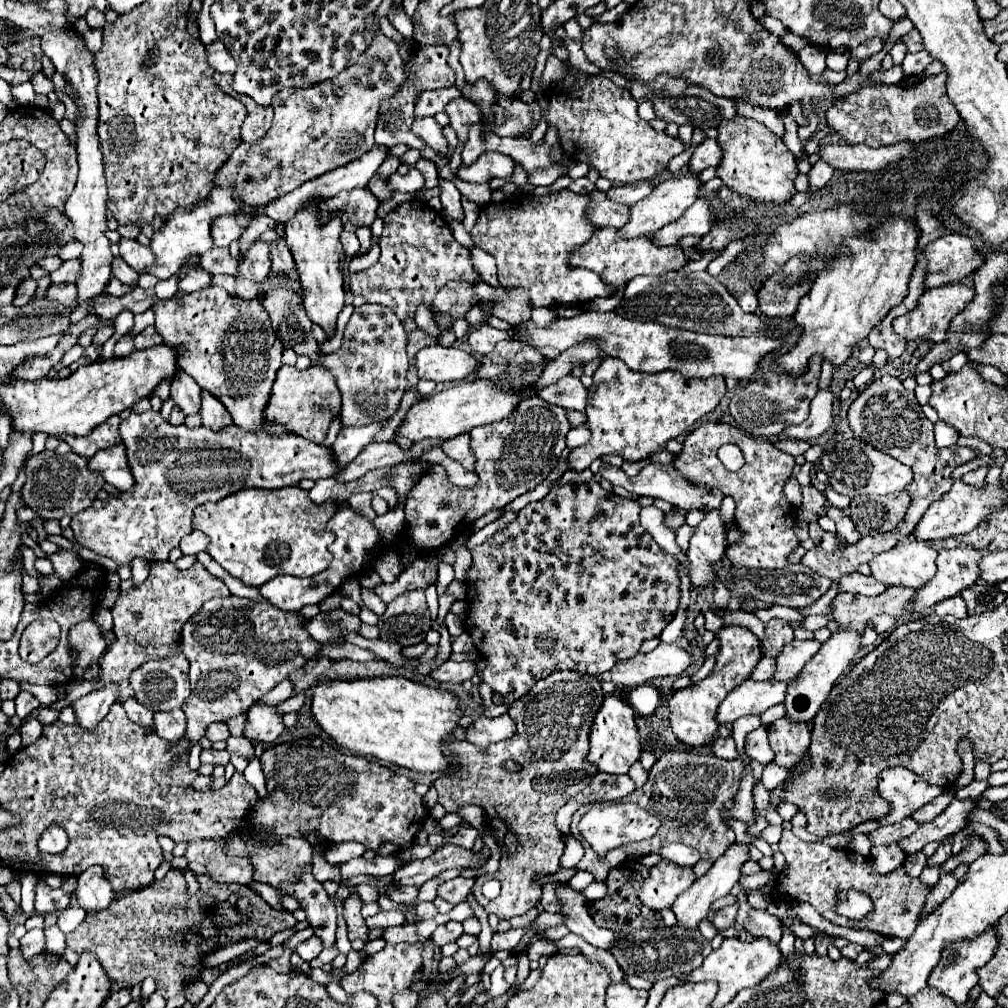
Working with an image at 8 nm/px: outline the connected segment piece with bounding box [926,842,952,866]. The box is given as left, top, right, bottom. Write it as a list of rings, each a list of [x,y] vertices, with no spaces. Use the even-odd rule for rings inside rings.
[[[951,842],[942,843],[933,856],[928,858],[927,865],[942,865],[952,856]]]

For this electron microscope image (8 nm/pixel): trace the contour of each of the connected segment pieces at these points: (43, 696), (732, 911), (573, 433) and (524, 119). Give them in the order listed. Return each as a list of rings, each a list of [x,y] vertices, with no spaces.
[[[26,683],[26,687],[22,687],[22,689],[30,691],[36,699],[40,699],[42,705],[50,705],[50,703],[54,703],[56,699],[64,697],[60,691],[56,691],[56,689],[52,689],[52,687],[38,687],[38,685],[28,685],[28,683]]]
[[[736,901],[734,905],[724,907],[724,911],[718,913],[718,917],[714,919],[714,925],[718,927],[718,931],[734,927],[734,923],[736,923],[736,915],[738,915],[738,907],[740,907],[740,901]]]
[[[587,423],[571,429],[566,436],[566,445],[567,447],[573,449],[578,446],[584,445],[590,439],[590,430],[587,426]]]
[[[516,99],[512,105],[508,105],[508,121],[500,125],[500,129],[492,129],[500,137],[520,137],[530,135],[534,131],[534,117],[528,103],[522,99]]]

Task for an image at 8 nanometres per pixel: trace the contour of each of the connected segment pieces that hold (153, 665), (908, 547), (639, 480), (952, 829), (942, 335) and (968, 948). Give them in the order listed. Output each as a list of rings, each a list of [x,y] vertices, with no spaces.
[[[180,653],[168,655],[164,659],[150,659],[130,675],[130,685],[134,689],[136,701],[152,711],[172,711],[180,709],[184,701],[190,697],[190,683],[188,683],[188,659]]]
[[[902,541],[870,561],[872,575],[884,585],[920,589],[936,573],[936,549],[928,543]]]
[[[604,463],[604,467],[600,467],[600,475],[602,475],[602,479],[610,481],[612,485],[620,485],[620,487],[628,489],[634,495],[660,497],[660,499],[664,499],[672,505],[684,507],[684,509],[718,509],[720,501],[722,501],[720,491],[702,491],[702,489],[696,489],[694,485],[688,485],[688,481],[684,481],[684,477],[680,477],[680,473],[676,469],[672,469],[672,465],[660,465],[660,463],[654,465],[654,463],[650,463],[636,477],[630,477],[620,467]]]
[[[952,799],[946,811],[942,811],[934,821],[924,823],[916,833],[904,837],[898,845],[904,853],[912,855],[930,841],[942,841],[944,837],[958,833],[968,825],[968,817],[976,809],[976,803],[978,799]]]
[[[950,283],[950,285],[942,285],[942,287],[932,287],[920,295],[920,299],[918,299],[920,307],[916,307],[916,313],[908,311],[906,315],[896,317],[896,321],[892,323],[894,331],[898,335],[902,335],[904,339],[926,337],[926,339],[932,339],[934,343],[941,343],[947,339],[946,331],[948,331],[952,317],[958,315],[960,311],[964,311],[966,303],[970,303],[972,297],[974,297],[974,289],[964,283]]]
[[[994,927],[988,933],[982,933],[980,937],[972,941],[962,941],[960,945],[952,945],[952,949],[944,949],[944,957],[940,957],[940,965],[932,971],[932,977],[928,979],[928,987],[936,989],[940,995],[952,999],[956,1005],[964,1003],[968,999],[968,991],[978,983],[976,969],[986,965],[992,959],[992,953],[996,951],[996,935]]]

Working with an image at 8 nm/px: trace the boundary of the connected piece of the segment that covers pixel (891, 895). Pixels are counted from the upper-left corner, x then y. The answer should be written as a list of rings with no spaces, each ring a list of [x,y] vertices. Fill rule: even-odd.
[[[790,831],[782,833],[778,847],[780,847],[782,855],[786,857],[786,869],[778,875],[778,883],[776,883],[778,895],[810,903],[824,919],[828,919],[836,925],[842,925],[842,927],[870,929],[884,937],[908,939],[918,921],[918,915],[922,913],[922,909],[926,905],[926,897],[932,893],[932,887],[924,885],[916,877],[910,877],[906,873],[904,865],[900,865],[898,869],[894,869],[886,875],[878,875],[874,871],[874,863],[870,857],[864,857],[850,849],[824,847],[820,841],[802,841]],[[846,889],[862,891],[872,899],[874,909],[862,921],[852,921],[852,919],[840,917],[836,913],[838,893],[846,891]]]

